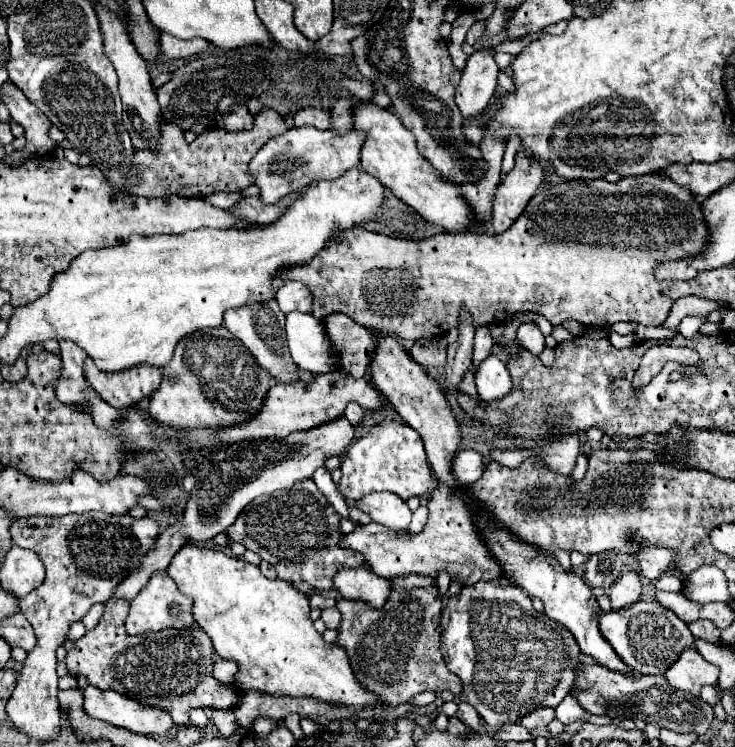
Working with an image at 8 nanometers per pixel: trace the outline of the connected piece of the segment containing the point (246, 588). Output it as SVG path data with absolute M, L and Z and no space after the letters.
M184 544L172 558L168 570L170 578L178 584L178 590L194 600L192 616L200 628L212 638L214 650L224 660L238 664L236 684L246 690L264 690L268 694L286 696L314 696L324 702L334 702L352 710L366 706L378 706L378 700L366 692L352 674L346 652L336 644L326 644L324 638L314 630L310 620L308 596L298 594L290 582L268 580L258 566L244 562L242 558L228 556L216 548L202 548L196 544Z

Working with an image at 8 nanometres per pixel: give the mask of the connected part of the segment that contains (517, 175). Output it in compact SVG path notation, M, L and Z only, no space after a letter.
M524 152L516 154L514 168L506 174L504 182L496 190L494 208L492 208L492 228L496 234L508 230L514 220L522 214L528 200L536 194L536 188L542 184L544 168L532 156Z

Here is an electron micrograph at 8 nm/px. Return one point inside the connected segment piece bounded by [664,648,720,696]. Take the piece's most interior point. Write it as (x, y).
(690, 672)

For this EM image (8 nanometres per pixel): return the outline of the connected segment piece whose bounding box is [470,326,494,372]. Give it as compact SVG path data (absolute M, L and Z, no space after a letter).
M486 326L478 328L476 330L476 338L474 338L474 354L472 354L472 368L470 372L476 372L478 366L492 354L492 346L494 346L494 340L488 332Z

